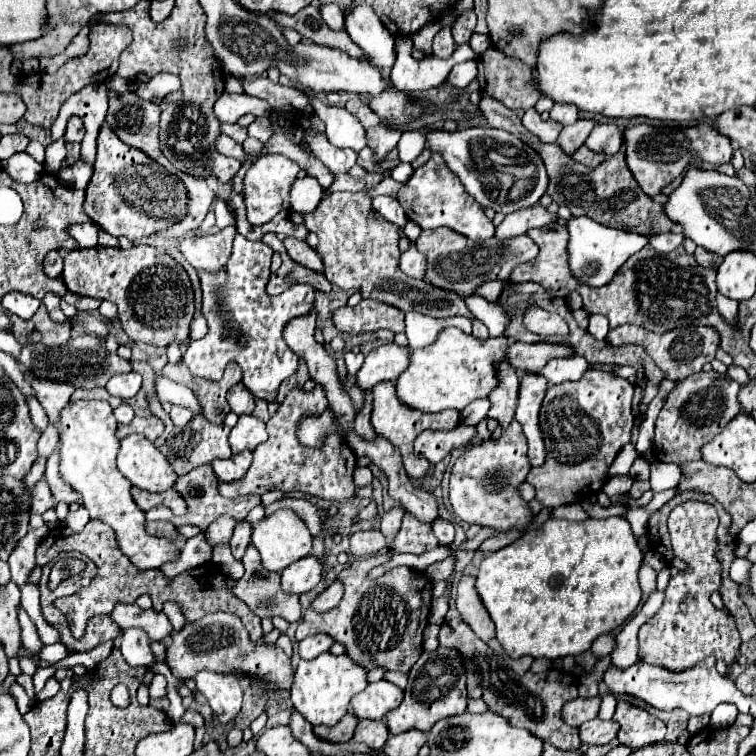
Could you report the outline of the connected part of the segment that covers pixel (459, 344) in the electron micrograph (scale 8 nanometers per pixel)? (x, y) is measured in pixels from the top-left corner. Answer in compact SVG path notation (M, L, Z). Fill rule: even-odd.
M447 327L437 335L431 347L411 351L409 367L395 381L397 397L403 405L421 413L439 413L445 409L463 411L471 401L487 397L497 385L495 363L505 359L505 349L505 337L479 341L457 327Z

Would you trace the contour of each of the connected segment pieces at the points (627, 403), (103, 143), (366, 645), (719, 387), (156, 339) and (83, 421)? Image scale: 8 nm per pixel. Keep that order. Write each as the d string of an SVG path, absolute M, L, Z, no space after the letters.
M589 369L581 381L547 389L539 415L547 461L543 467L533 467L527 475L527 483L535 487L537 499L545 507L583 503L603 489L613 459L631 439L635 423L631 399L633 385L627 379L599 369Z
M101 125L93 169L93 177L85 189L83 209L93 223L113 237L137 241L171 227L173 221L177 223L185 215L187 191L181 181L167 173L157 161L149 159L143 151L125 145L109 125Z
M377 553L357 559L345 567L337 575L337 581L341 581L345 589L341 603L325 613L317 613L313 607L309 607L297 627L297 641L303 641L309 635L325 633L337 643L345 645L345 653L365 671L383 667L387 671L409 673L423 651L421 641L433 599L433 583L425 573L421 575L409 567L395 567L379 579L367 579L367 573L373 567L389 561L389 557L389 553Z
M703 371L697 375L679 381L677 387L669 393L667 403L663 405L657 421L655 421L655 459L663 463L683 465L695 459L701 459L701 447L711 441L735 415L741 413L741 405L737 401L739 385L727 375L715 371Z
M137 245L131 249L93 247L77 249L65 255L61 279L65 287L83 297L109 299L119 309L123 331L131 341L167 347L173 341L185 343L193 319L193 289L185 269L155 247Z
M77 401L73 405L67 405L61 411L61 421L59 421L59 439L61 439L61 475L63 479L73 485L73 489L77 493L83 495L83 503L85 509L91 513L91 519L99 519L103 523L107 523L109 527L113 527L115 535L121 539L121 553L125 557L129 557L129 561L137 567L137 569L157 569L159 565L167 563L167 561L177 561L181 551L169 543L167 539L161 537L153 537L145 531L145 513L135 505L133 497L131 497L131 483L119 473L117 465L115 465L115 457L119 451L119 439L115 437L115 429L117 429L117 421L113 417L113 409L109 407L107 401Z

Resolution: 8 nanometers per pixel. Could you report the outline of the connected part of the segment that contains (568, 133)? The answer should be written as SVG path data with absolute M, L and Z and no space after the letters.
M579 119L577 123L563 127L563 129L561 129L561 133L559 133L557 145L559 145L567 155L573 155L573 153L577 151L577 147L581 147L581 145L585 143L587 135L591 133L591 129L593 129L595 125L597 125L595 121Z

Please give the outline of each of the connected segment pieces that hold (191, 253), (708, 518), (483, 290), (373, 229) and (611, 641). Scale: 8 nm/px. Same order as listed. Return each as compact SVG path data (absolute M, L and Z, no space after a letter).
M225 227L209 235L193 235L179 241L177 249L195 269L217 271L225 265L231 253L231 243L235 237L235 227Z
M685 501L677 505L671 515L669 515L669 535L671 535L671 545L673 545L673 555L679 557L689 565L687 571L679 571L675 577L669 579L665 599L661 609L641 625L639 629L639 659L645 663L661 665L669 671L685 671L691 669L695 663L703 661L705 657L713 655L715 659L723 659L727 665L735 661L735 655L739 651L741 639L739 631L735 627L735 621L721 609L715 609L709 601L709 595L719 589L721 585L721 563L715 557L717 549L717 511L709 503L699 503L699 501Z
M487 281L477 289L477 295L489 299L489 301L497 301L501 291L505 291L505 283L503 281Z
M333 193L325 197L317 211L311 215L305 215L305 225L311 233L319 237L319 247L317 253L323 257L325 263L325 277L339 285L341 289L355 289L363 295L363 299L377 299L389 305L395 305L401 311L417 311L435 319L447 319L453 315L463 315L467 319L473 319L471 311L467 309L465 301L451 291L435 289L433 285L427 285L425 281L417 281L401 273L399 269L399 227L385 221L373 207L371 207L371 197L367 193Z
M607 633L607 635L597 637L597 639L593 641L593 645L591 645L591 651L593 651L593 655L597 655L597 657L611 655L613 649L615 649L615 637L613 637L613 633Z

